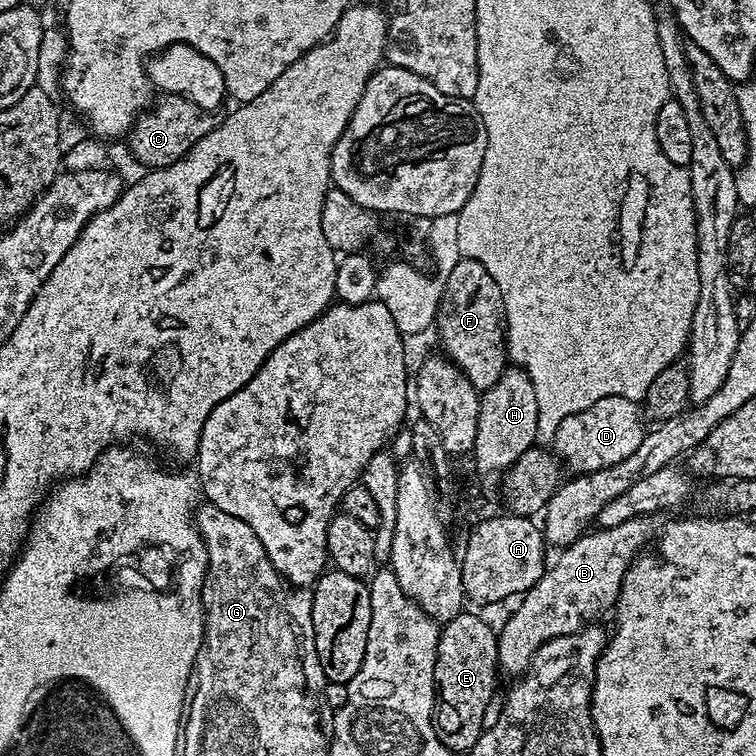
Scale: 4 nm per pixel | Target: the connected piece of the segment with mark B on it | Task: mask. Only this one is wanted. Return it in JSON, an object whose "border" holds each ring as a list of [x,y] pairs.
{"border":[[[635,516],[622,526],[613,528],[600,528],[599,530],[589,531],[583,536],[579,536],[573,544],[559,553],[556,561],[549,563],[544,569],[540,580],[533,588],[519,597],[520,605],[516,608],[516,613],[504,624],[504,629],[499,629],[496,641],[498,642],[498,662],[499,671],[504,672],[511,678],[519,678],[527,672],[536,658],[536,652],[548,640],[553,640],[555,636],[569,636],[579,632],[585,627],[603,608],[611,609],[615,605],[616,597],[620,594],[620,583],[624,581],[624,574],[631,566],[632,561],[640,555],[644,544],[653,539],[652,516]]]}

